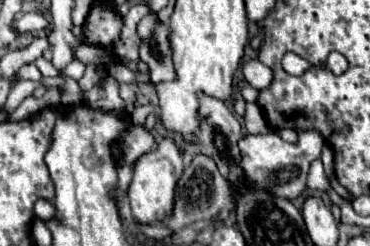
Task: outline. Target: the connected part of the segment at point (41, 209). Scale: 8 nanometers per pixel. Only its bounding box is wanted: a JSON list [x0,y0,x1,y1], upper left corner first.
[34,199,54,221]

